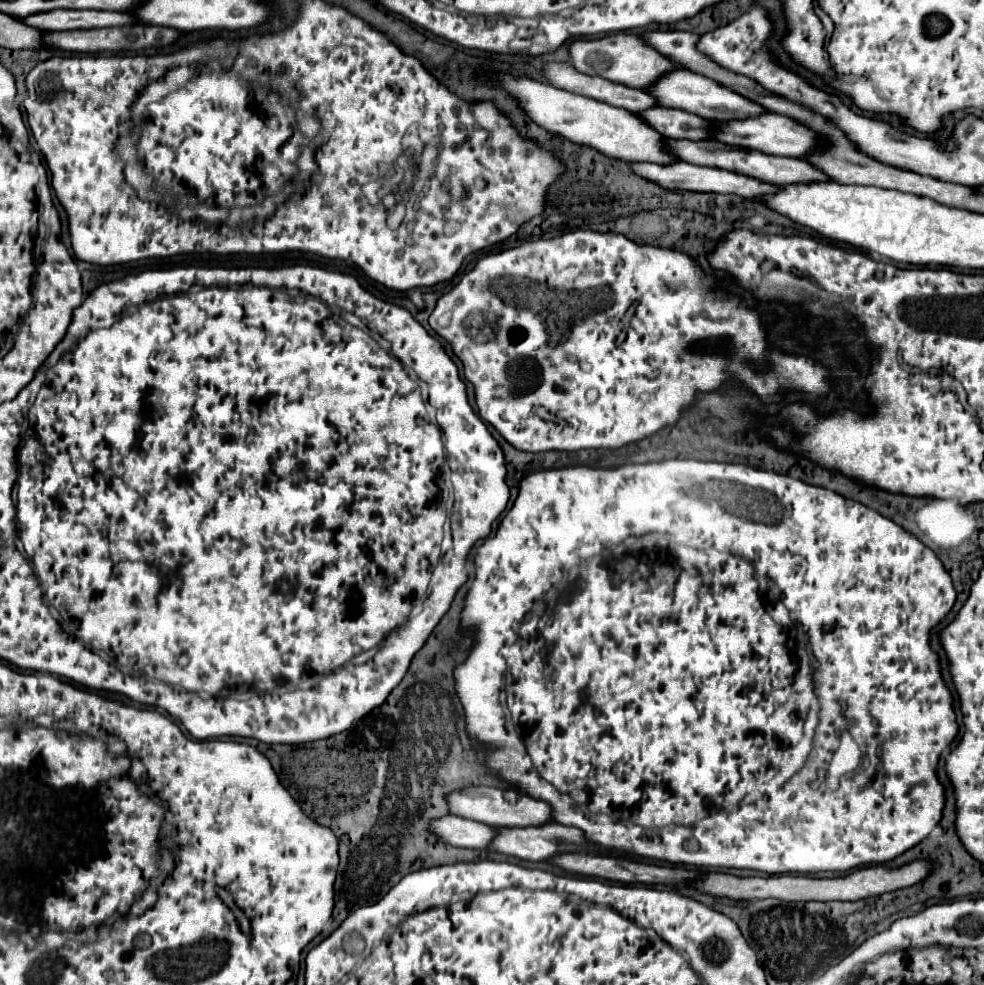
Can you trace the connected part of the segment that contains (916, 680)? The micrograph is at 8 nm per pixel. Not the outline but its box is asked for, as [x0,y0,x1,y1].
[457,460,959,874]

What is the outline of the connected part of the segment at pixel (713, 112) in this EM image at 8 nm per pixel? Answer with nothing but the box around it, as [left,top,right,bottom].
[645,70,765,120]

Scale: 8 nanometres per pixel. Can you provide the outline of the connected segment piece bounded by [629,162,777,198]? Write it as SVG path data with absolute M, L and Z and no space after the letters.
M631 162L631 172L635 176L641 176L643 180L655 182L667 190L691 190L691 192L715 192L715 194L737 194L743 198L753 198L761 194L769 194L777 190L777 186L753 180L749 176L741 176L735 172L725 172L719 168L705 168L705 166L693 166L687 162L675 162L675 164L653 164L653 162Z

